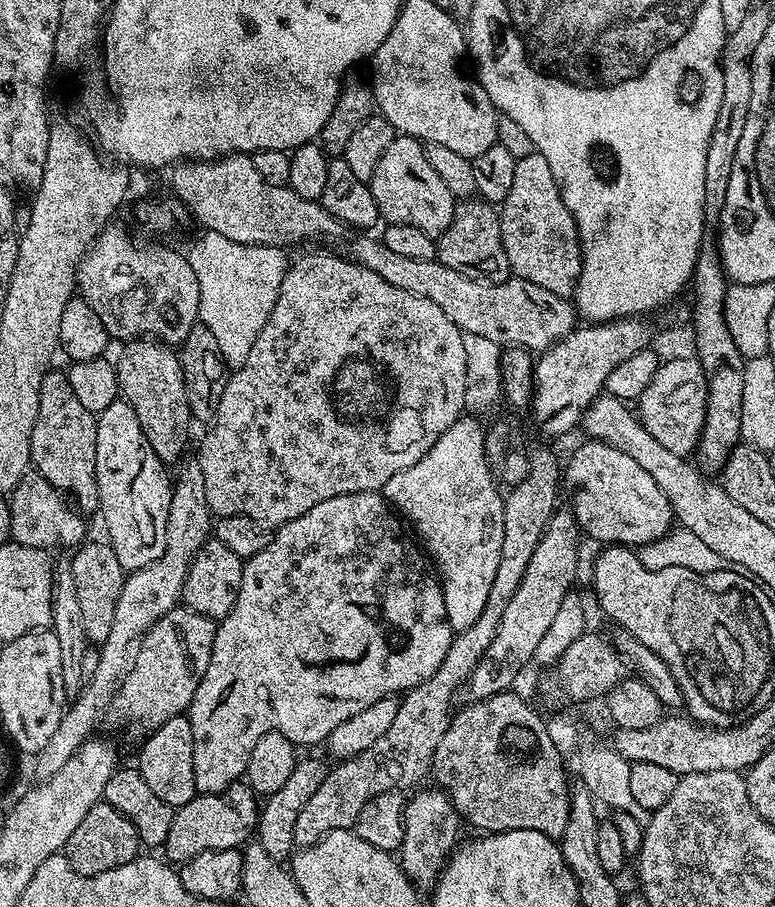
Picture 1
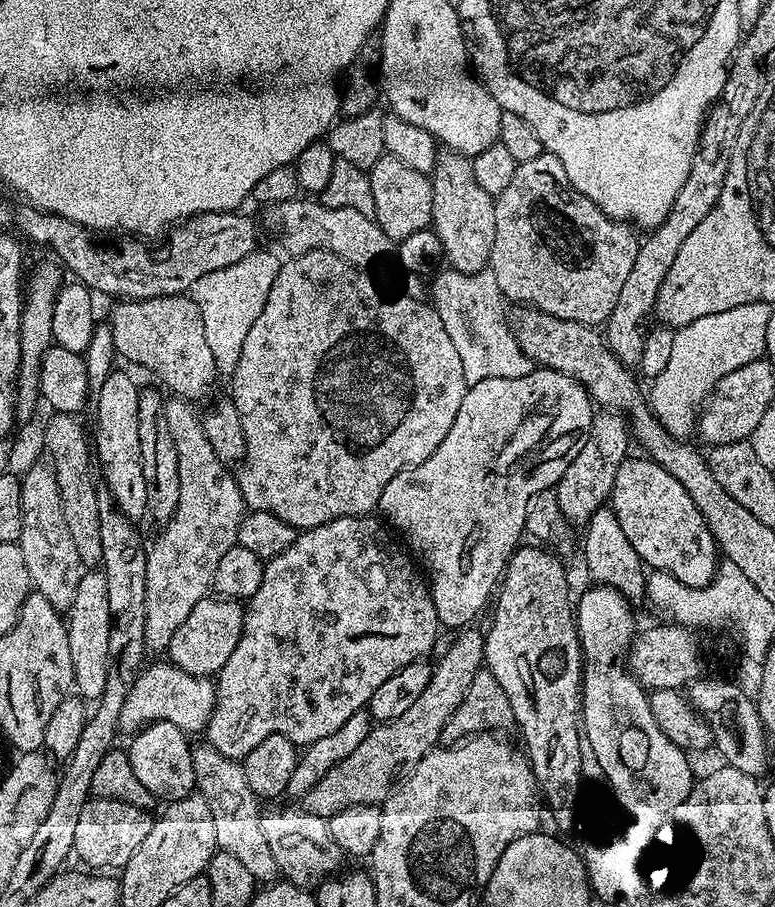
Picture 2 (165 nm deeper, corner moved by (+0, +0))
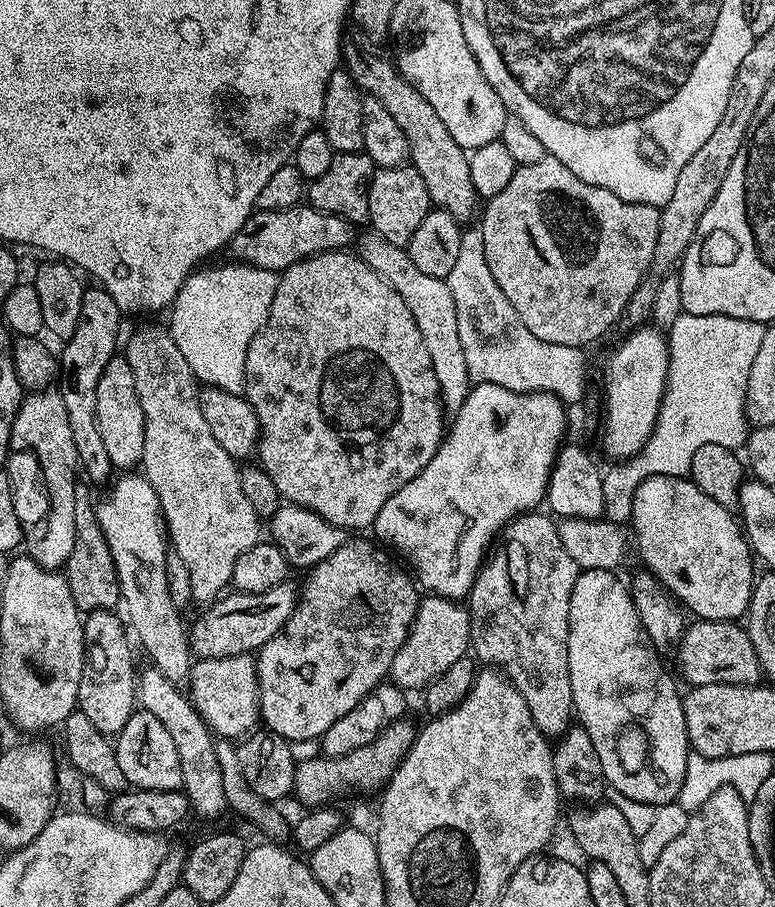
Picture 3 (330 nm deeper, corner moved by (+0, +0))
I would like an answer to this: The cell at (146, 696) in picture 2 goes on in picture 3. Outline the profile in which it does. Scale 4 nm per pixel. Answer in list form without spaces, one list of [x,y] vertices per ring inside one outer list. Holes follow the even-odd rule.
[[[251,655],[197,659],[188,674],[186,688],[193,706],[217,737],[235,741],[257,727],[260,720],[260,687],[256,662]]]

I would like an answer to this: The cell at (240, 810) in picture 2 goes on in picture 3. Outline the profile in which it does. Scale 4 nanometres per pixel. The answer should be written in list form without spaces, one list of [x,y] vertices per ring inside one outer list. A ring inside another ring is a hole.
[[[154,666],[141,671],[136,678],[136,699],[139,707],[145,712],[154,714],[162,726],[174,738],[174,746],[178,750],[178,762],[182,766],[182,789],[193,813],[200,816],[220,816],[229,811],[226,790],[222,788],[222,770],[218,766],[218,754],[214,754],[216,740],[208,724],[200,717],[191,699],[162,670]]]

